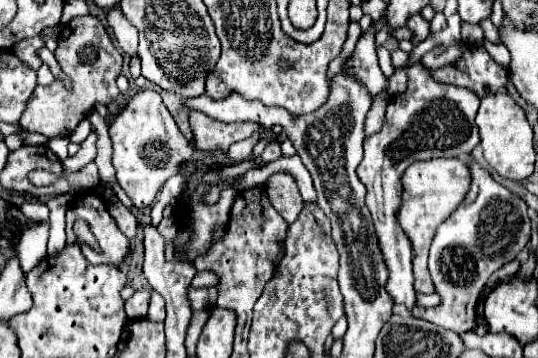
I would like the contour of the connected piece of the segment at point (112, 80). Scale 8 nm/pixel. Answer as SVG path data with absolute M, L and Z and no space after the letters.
M82 16L64 26L54 56L60 68L70 76L74 90L68 92L60 80L54 80L50 86L36 86L34 96L30 98L30 104L18 124L28 132L44 134L46 138L68 138L76 130L78 122L84 120L96 104L108 104L118 98L120 90L116 86L116 78L122 70L122 54L112 44L106 28L96 16Z

